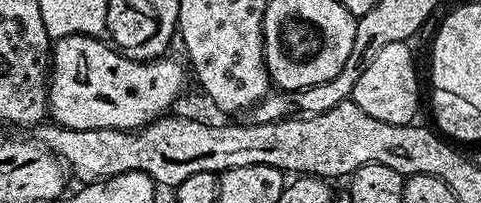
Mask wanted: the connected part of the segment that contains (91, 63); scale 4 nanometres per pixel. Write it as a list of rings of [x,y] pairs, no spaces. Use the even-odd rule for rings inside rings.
[[[92,35],[53,40],[48,72],[48,115],[68,129],[136,131],[163,118],[178,99],[188,71],[171,57],[153,61],[128,59],[109,42]]]

